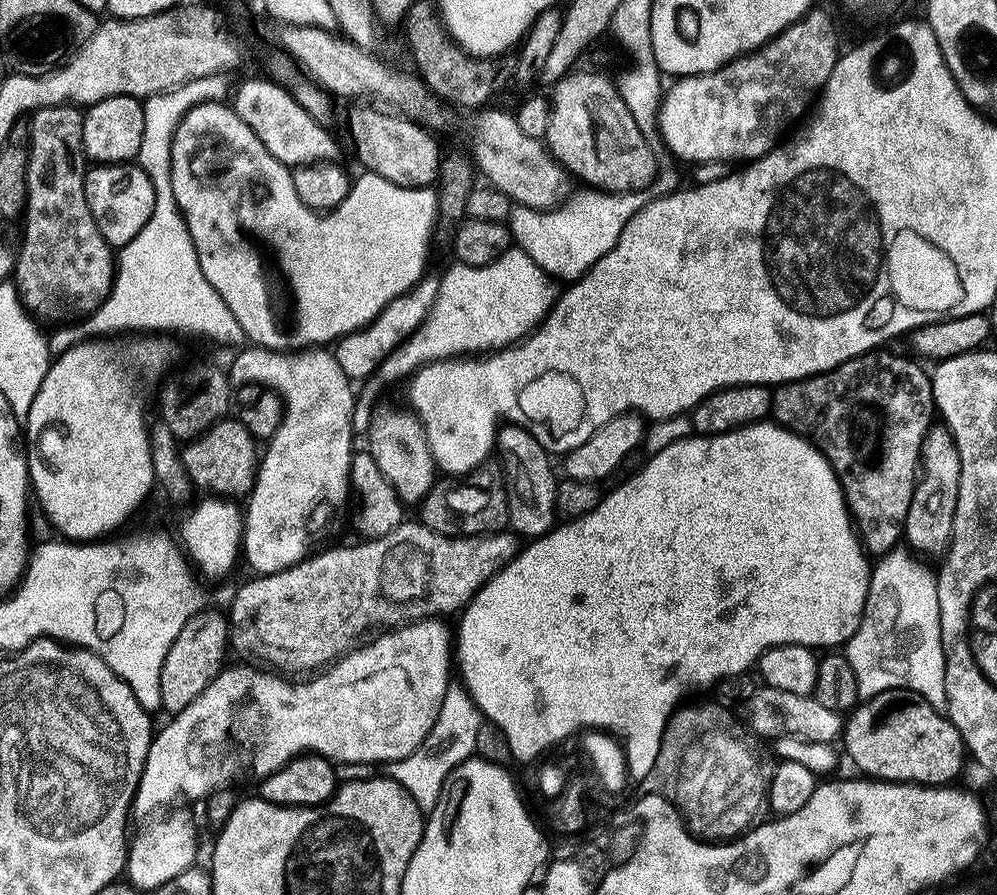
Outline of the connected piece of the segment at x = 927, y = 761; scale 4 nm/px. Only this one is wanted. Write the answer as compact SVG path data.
M883 692L861 703L847 720L843 751L846 756L848 751L865 777L890 784L925 786L948 786L959 781L956 779L966 761L962 734L945 713L934 710L917 692Z

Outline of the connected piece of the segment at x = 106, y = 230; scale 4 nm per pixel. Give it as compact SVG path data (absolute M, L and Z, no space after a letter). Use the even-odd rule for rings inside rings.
M135 163L105 164L96 166L88 173L86 182L88 205L94 214L94 222L98 222L98 230L102 230L102 238L113 250L123 250L146 230L146 222L154 218L156 191L154 182Z

